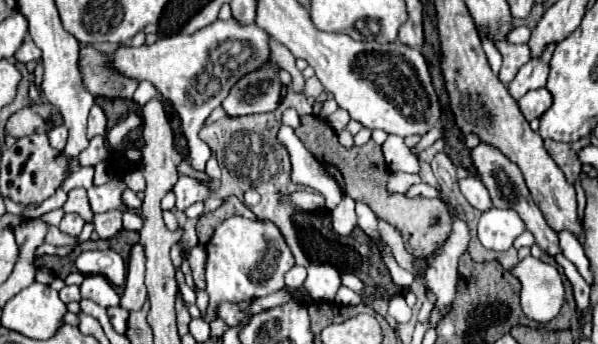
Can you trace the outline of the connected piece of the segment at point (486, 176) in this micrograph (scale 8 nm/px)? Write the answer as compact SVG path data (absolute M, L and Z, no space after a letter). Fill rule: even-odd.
M481 142L479 146L475 146L471 150L471 158L473 158L473 164L477 168L477 174L479 178L483 180L483 184L487 186L489 194L491 194L491 200L493 200L493 206L495 208L513 208L521 220L525 222L527 230L533 232L535 236L535 242L539 244L539 248L551 256L555 254L561 254L561 246L559 246L559 240L557 240L557 232L553 232L547 222L543 220L541 216L541 210L537 208L537 204L533 202L527 186L525 186L525 180L523 180L523 174L521 170L517 168L517 164L513 164L503 152L497 152L497 148L493 148L491 144L485 144Z

